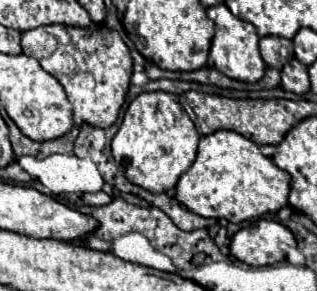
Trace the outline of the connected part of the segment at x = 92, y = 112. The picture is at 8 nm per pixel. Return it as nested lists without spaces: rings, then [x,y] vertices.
[[[65,24],[39,26],[21,34],[23,54],[33,56],[33,44],[43,44],[45,34],[55,40],[55,50],[47,58],[41,58],[39,64],[65,88],[73,106],[74,123],[78,126],[91,124],[97,128],[109,128],[121,112],[133,73],[131,52],[119,32],[103,24],[91,24],[89,28],[73,28]]]

